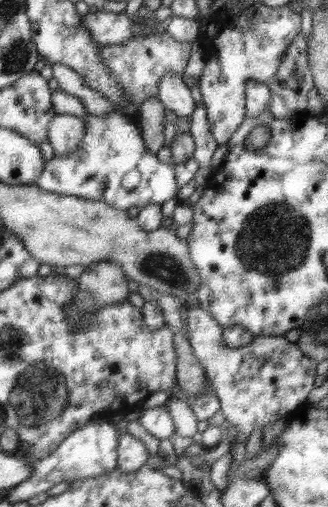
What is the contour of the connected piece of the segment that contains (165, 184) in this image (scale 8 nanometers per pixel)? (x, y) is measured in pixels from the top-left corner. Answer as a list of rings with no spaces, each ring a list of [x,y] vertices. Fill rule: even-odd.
[[[87,111],[87,120],[85,137],[78,149],[66,157],[54,156],[48,160],[36,183],[38,187],[58,194],[100,200],[124,211],[132,205],[141,208],[150,204],[162,206],[177,195],[181,185],[177,183],[173,163],[166,163],[148,150],[137,120],[125,116],[122,111],[113,111],[106,118]],[[131,169],[138,169],[140,183],[127,191],[122,186],[122,178]]]

